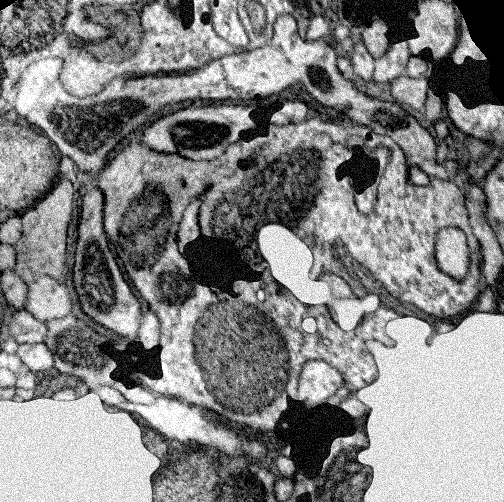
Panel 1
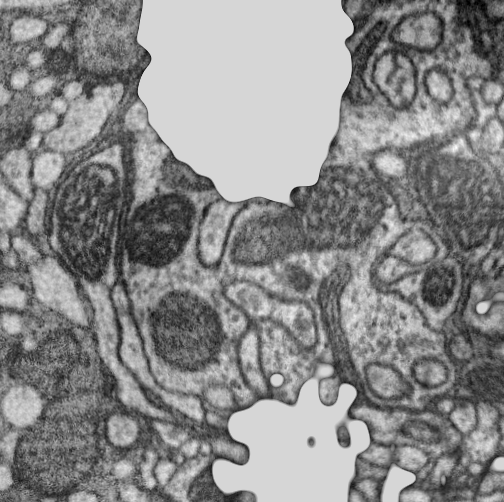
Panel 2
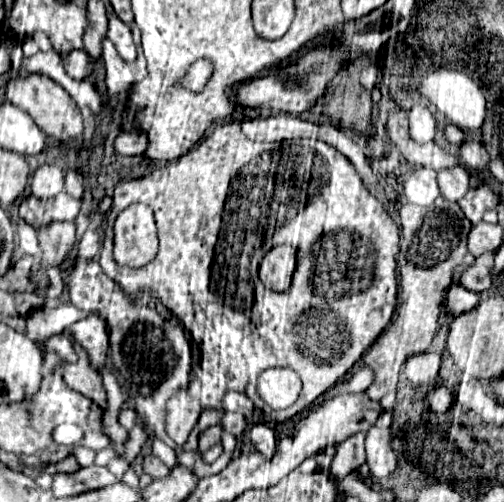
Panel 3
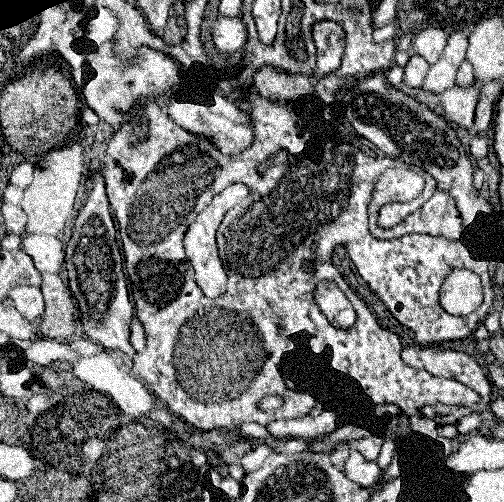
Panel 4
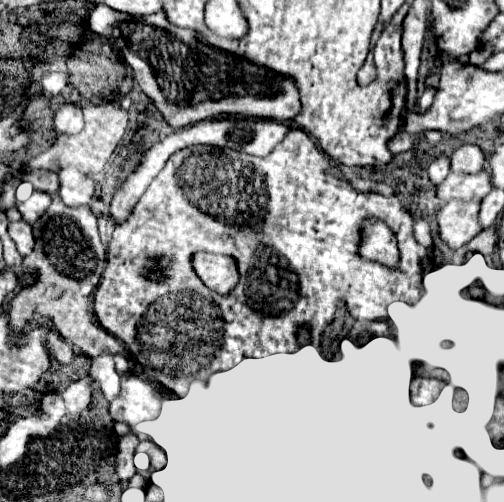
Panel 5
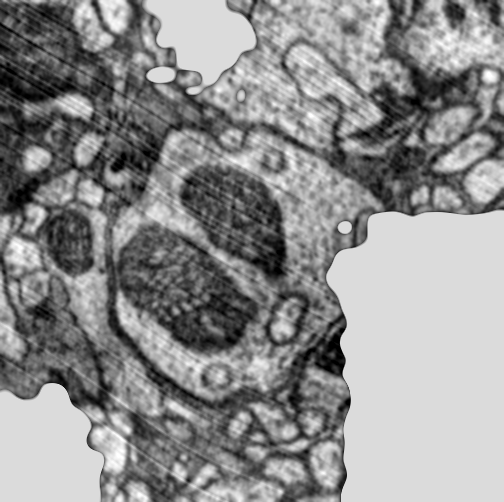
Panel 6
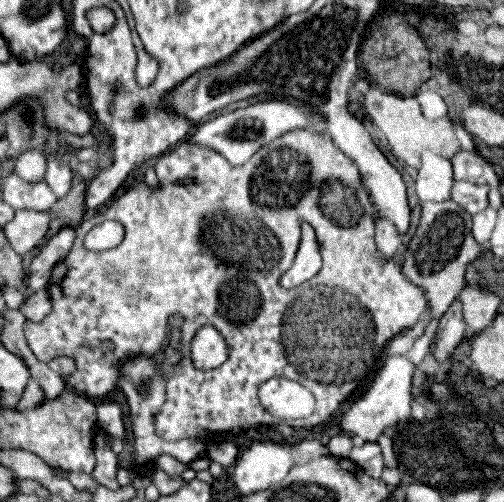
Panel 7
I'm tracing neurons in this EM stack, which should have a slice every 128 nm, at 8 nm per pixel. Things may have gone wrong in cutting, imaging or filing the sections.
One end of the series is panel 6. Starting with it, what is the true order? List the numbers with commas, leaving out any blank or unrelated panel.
6, 3, 5, 7, 1, 4, 2

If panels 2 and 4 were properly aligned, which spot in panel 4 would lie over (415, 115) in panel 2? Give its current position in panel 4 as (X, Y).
(349, 68)

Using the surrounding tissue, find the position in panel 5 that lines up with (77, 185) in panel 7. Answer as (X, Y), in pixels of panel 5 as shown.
(427, 168)

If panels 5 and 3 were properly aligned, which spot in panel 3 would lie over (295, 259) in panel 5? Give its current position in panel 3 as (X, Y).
(206, 251)

